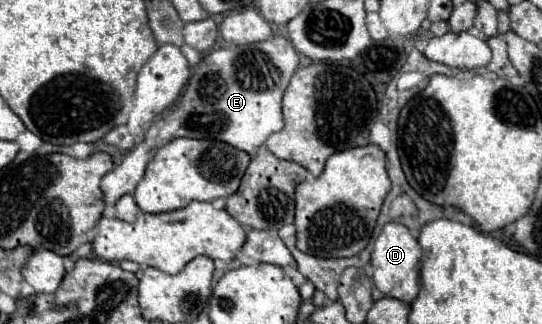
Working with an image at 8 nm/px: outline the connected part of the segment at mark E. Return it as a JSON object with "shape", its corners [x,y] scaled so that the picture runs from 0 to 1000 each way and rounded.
{"shape":[[[502,111],[483,130],[454,142],[417,142],[384,160],[362,204],[325,333],[280,377],[266,432],[247,451],[229,481],[229,494],[188,549],[188,593],[196,605],[196,630],[210,630],[225,599],[247,593],[255,562],[266,549],[266,531],[284,475],[328,420],[391,420],[443,463],[454,463],[465,500],[472,463],[480,451],[491,457],[491,426],[524,389],[520,296],[546,210],[550,160],[542,136],[524,111]]]}

